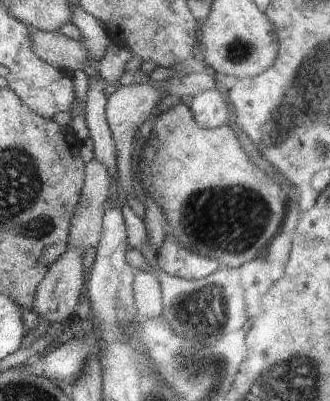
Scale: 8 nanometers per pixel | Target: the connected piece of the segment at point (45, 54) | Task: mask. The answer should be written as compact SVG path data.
M31 28L32 49L41 60L68 73L90 64L87 49L80 41L57 31L40 31Z

